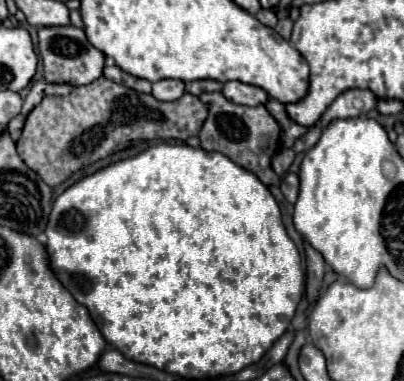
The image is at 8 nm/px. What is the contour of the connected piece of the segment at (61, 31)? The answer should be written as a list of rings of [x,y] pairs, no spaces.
[[[43,26],[37,32],[39,52],[45,66],[47,82],[73,82],[77,86],[97,80],[103,72],[105,56],[87,42],[87,36],[81,28],[75,26]]]

